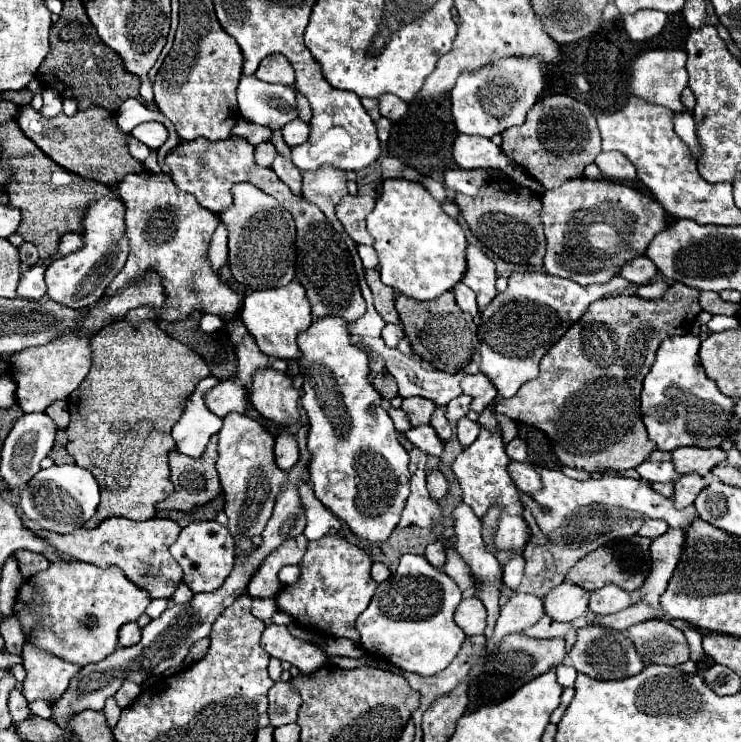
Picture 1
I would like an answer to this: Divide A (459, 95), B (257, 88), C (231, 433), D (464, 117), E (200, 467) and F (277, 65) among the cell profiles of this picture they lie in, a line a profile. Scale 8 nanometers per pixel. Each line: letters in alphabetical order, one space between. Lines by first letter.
A D
B
C
E
F

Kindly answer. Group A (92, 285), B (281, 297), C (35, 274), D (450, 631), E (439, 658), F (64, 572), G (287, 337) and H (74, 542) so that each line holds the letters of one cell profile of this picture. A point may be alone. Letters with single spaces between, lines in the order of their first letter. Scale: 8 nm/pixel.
A
B G
C
D E
F
H

